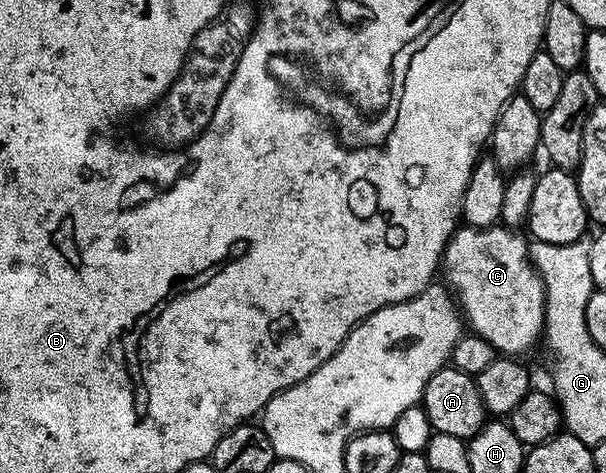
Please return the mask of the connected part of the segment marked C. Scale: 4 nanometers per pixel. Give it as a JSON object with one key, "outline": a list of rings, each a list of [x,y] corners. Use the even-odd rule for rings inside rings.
{"outline":[[[468,226],[458,227],[452,238],[447,242],[445,253],[441,256],[440,275],[443,277],[443,283],[449,289],[456,307],[459,309],[464,323],[467,325],[468,331],[474,336],[483,338],[491,344],[498,354],[504,354],[514,358],[524,357],[524,352],[529,352],[533,347],[538,347],[539,341],[543,336],[545,326],[545,287],[541,281],[540,274],[533,268],[533,264],[529,260],[529,246],[526,237],[520,231],[506,228],[504,226],[494,226],[491,228],[471,228]]]}

